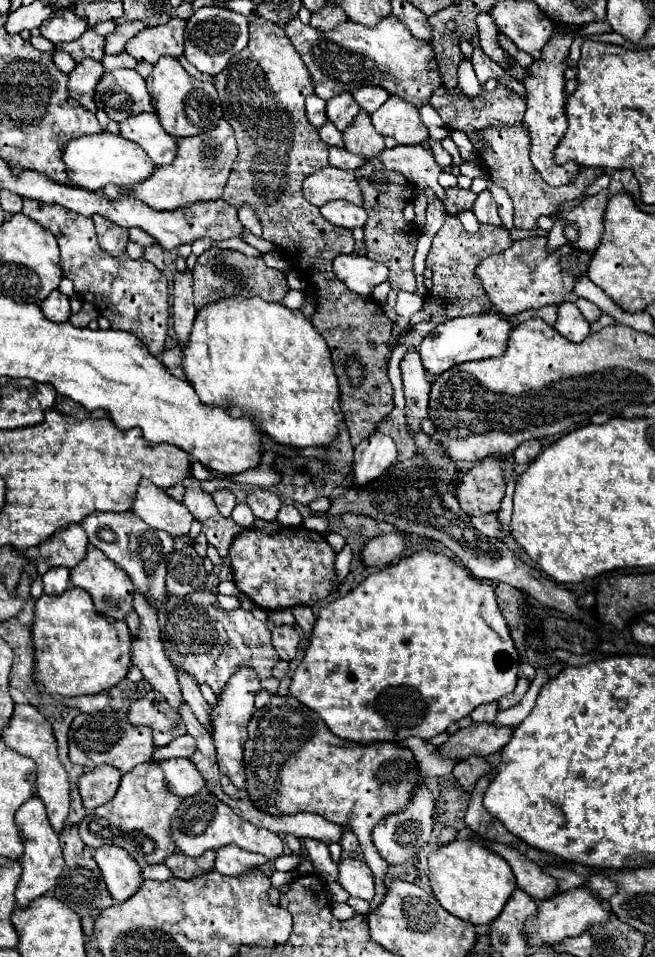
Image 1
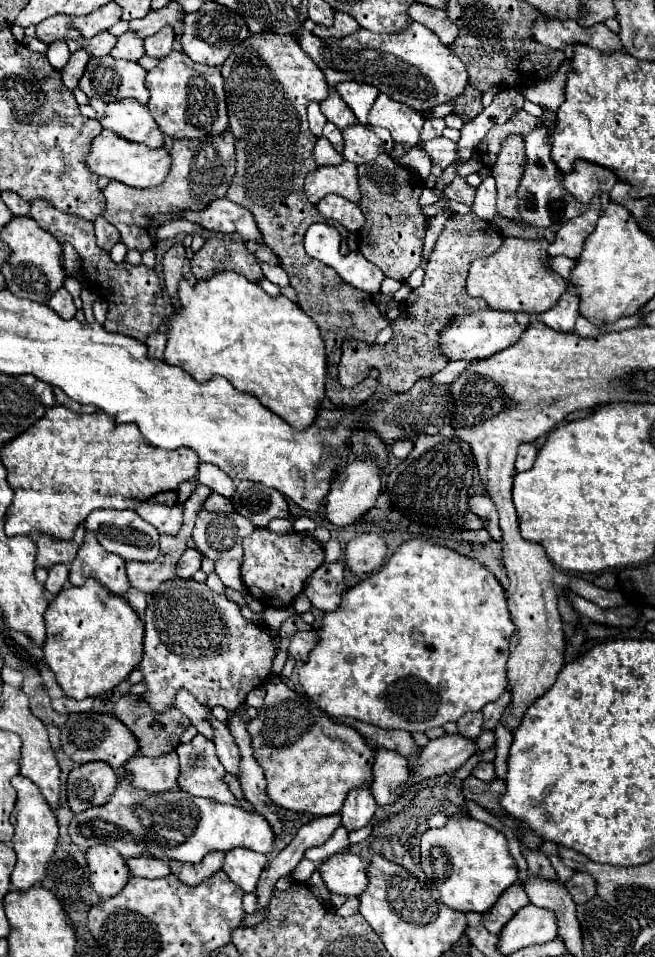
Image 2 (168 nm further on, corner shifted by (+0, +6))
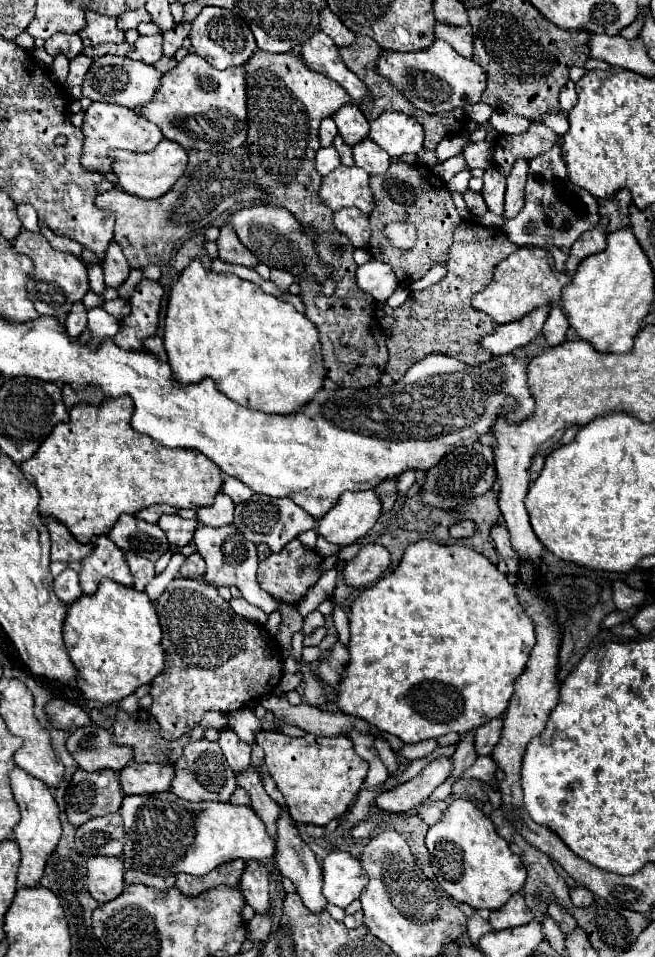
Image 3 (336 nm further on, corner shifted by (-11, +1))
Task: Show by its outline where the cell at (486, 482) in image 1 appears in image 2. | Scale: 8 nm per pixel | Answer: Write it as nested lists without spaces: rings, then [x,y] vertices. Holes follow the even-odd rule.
[[[476,495],[470,499],[470,507],[472,507],[472,513],[480,517],[480,521],[482,521],[484,529],[490,533],[492,541],[500,541],[502,533],[498,527],[498,511],[496,511],[496,505],[492,503],[492,499],[488,495]]]

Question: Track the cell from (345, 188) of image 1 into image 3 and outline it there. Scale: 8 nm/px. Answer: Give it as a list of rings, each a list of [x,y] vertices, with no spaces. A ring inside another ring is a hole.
[[[339,166],[323,178],[319,198],[333,212],[355,206],[363,214],[371,214],[373,196],[369,188],[369,174],[357,166]]]

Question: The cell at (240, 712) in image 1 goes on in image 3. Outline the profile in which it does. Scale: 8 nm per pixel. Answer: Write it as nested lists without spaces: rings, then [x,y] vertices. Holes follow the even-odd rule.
[[[281,808],[279,820],[277,820],[277,848],[275,848],[275,864],[279,868],[279,872],[289,878],[295,886],[297,886],[297,894],[301,896],[303,904],[311,910],[311,912],[319,912],[321,908],[327,906],[327,900],[321,892],[323,888],[323,872],[321,866],[315,860],[315,854],[311,852],[311,848],[303,842],[303,838],[299,836],[293,820],[289,818],[289,810]]]

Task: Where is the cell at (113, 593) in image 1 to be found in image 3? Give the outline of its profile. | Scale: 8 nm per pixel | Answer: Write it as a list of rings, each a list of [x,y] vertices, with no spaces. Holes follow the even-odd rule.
[[[107,536],[97,538],[93,554],[81,562],[79,572],[79,582],[85,594],[93,594],[103,578],[115,580],[123,586],[133,586],[123,550],[119,550]]]

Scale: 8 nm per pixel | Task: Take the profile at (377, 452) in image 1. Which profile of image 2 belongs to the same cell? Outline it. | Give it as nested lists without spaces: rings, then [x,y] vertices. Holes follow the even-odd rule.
[[[372,457],[354,459],[344,467],[344,471],[334,479],[332,489],[326,497],[326,519],[336,527],[346,527],[368,513],[380,495],[380,469]]]

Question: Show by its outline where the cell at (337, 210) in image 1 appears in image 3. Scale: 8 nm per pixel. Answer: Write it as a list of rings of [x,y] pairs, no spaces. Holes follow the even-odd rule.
[[[343,208],[333,214],[333,224],[337,226],[339,232],[347,234],[355,248],[367,248],[371,236],[367,214],[359,212],[357,208]]]

